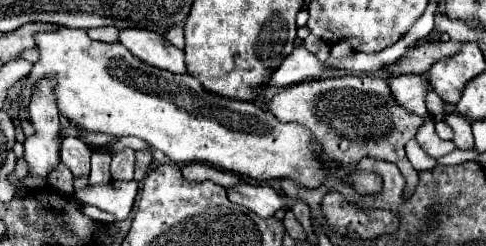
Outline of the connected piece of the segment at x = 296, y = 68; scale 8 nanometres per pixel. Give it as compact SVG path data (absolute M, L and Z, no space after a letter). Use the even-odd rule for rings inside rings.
M303 46L295 48L283 62L281 66L269 76L267 80L267 88L271 86L291 86L291 84L299 84L303 80L311 80L311 78L323 78L329 76L329 64L321 62L315 54L311 54L309 50L305 50Z

